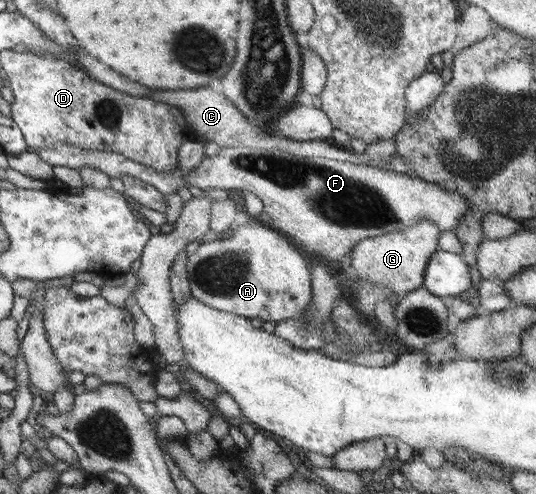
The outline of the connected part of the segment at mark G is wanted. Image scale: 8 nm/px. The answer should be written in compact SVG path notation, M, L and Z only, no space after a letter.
M418 220L416 224L400 232L388 232L360 240L350 253L350 263L362 280L374 282L384 290L404 295L424 283L426 265L432 253L438 250L440 235L438 226L432 220Z

